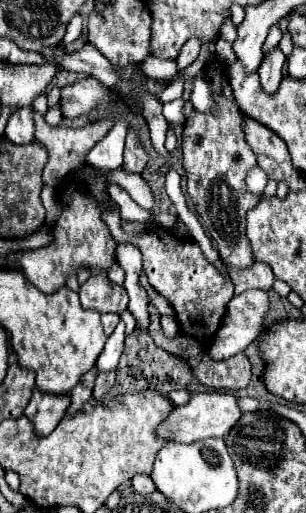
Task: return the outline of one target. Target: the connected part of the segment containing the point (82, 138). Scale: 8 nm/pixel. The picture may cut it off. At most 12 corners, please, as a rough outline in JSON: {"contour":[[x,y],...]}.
{"contour":[[34,112],[34,140],[48,148],[44,184],[86,166],[86,154],[114,126],[112,116],[84,128],[52,128]]}

